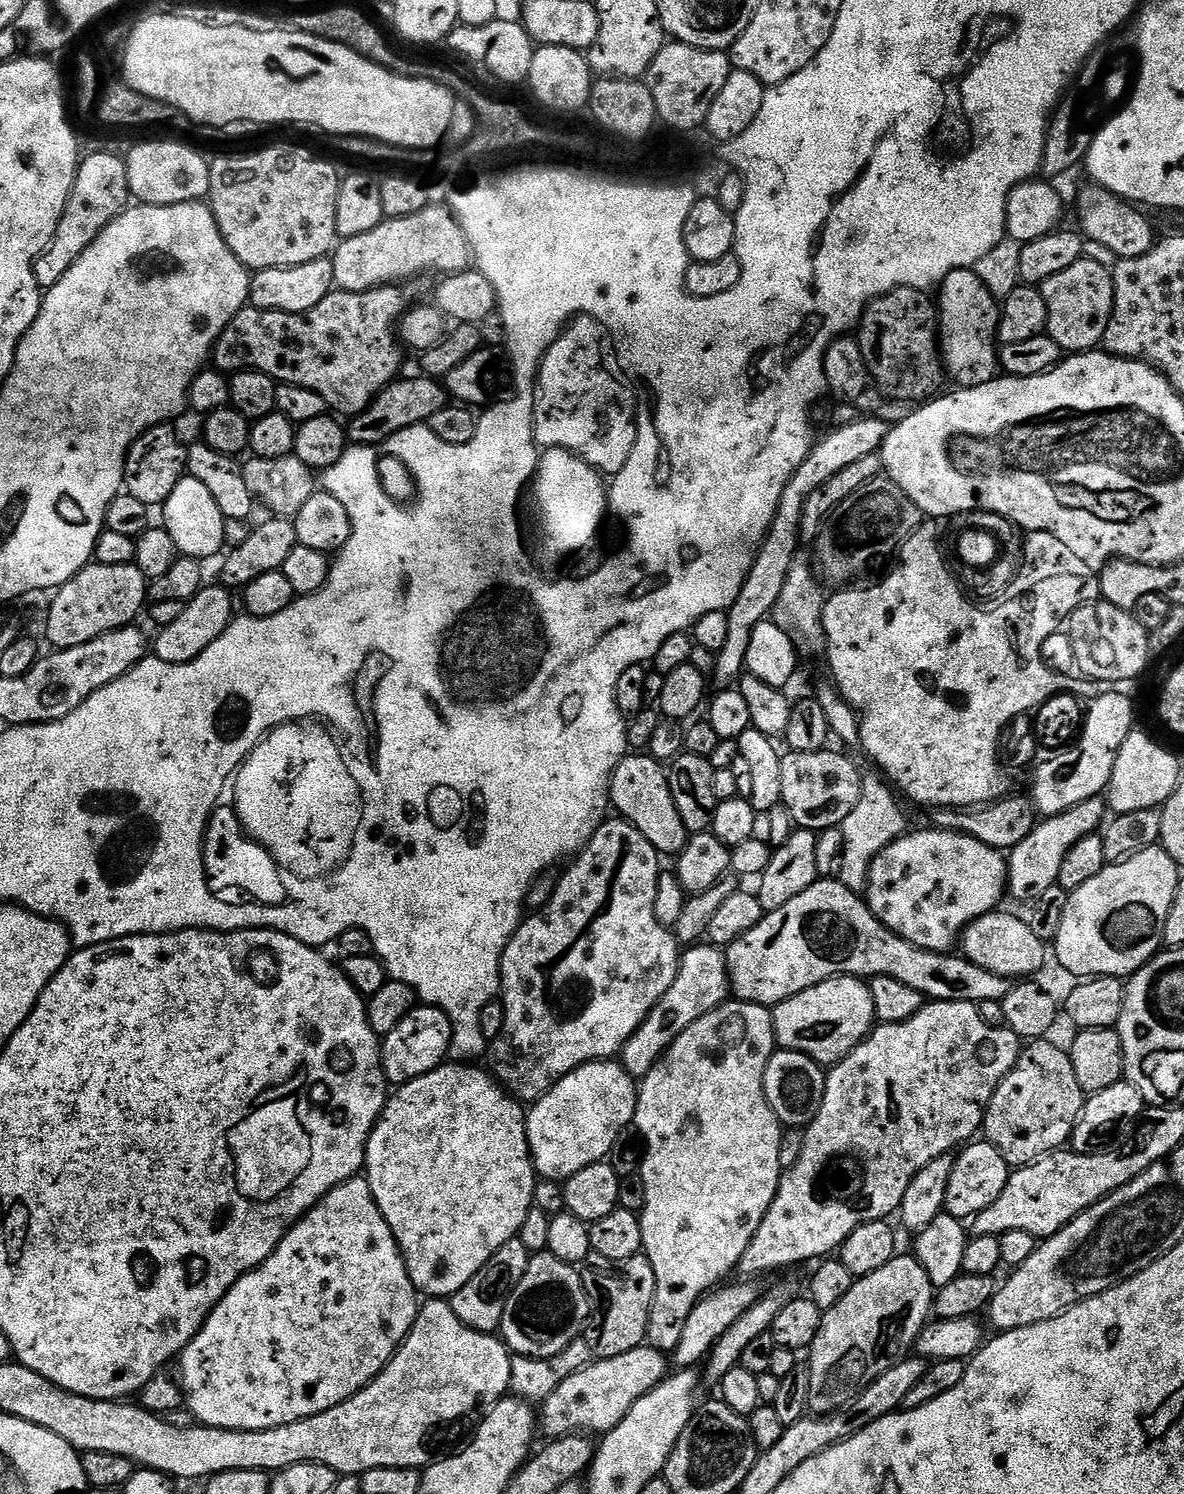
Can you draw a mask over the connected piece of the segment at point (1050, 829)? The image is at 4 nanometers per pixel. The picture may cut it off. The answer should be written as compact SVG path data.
M1097 798L1082 802L1060 816L1041 819L1032 833L1007 853L1007 895L1016 900L1031 902L1046 894L1046 890L1057 887L1056 879L1058 870L1062 870L1062 858L1070 854L1070 846L1074 846L1074 842L1082 842L1082 838L1093 835L1105 823L1104 812L1106 813L1105 801Z

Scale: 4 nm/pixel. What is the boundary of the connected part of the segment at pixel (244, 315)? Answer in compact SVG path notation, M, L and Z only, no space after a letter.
M385 286L372 288L368 292L334 290L306 314L271 312L245 306L216 339L211 363L225 374L253 368L279 383L297 384L306 390L314 390L314 394L322 394L325 405L333 413L344 418L354 417L370 407L372 399L401 375L402 348L398 343L396 327L410 307L410 301L404 297L402 289L400 286Z

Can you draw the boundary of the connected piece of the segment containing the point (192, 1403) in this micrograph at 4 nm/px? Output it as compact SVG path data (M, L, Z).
M357 1174L346 1183L330 1190L318 1203L299 1220L282 1238L279 1246L253 1272L248 1272L218 1302L218 1306L208 1316L191 1342L178 1357L180 1372L178 1383L182 1393L186 1412L193 1416L197 1425L205 1428L221 1428L222 1430L270 1430L271 1428L287 1428L290 1422L310 1420L314 1414L331 1412L342 1402L346 1402L354 1394L358 1394L376 1375L392 1361L392 1355L400 1349L408 1332L414 1326L418 1311L418 1293L404 1265L404 1255L396 1245L394 1234L382 1218L382 1210L374 1202L374 1194L370 1190L367 1179Z

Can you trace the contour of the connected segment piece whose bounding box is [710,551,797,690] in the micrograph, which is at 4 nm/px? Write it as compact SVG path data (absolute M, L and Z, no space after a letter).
M759 552L752 563L750 574L738 594L738 598L727 609L728 625L726 626L726 643L722 650L716 653L716 665L710 680L717 685L717 689L731 688L739 681L745 671L744 658L750 643L751 632L759 623L767 621L773 615L778 594L782 594L782 585L786 582L786 574L790 574L790 566L794 562L797 552Z

